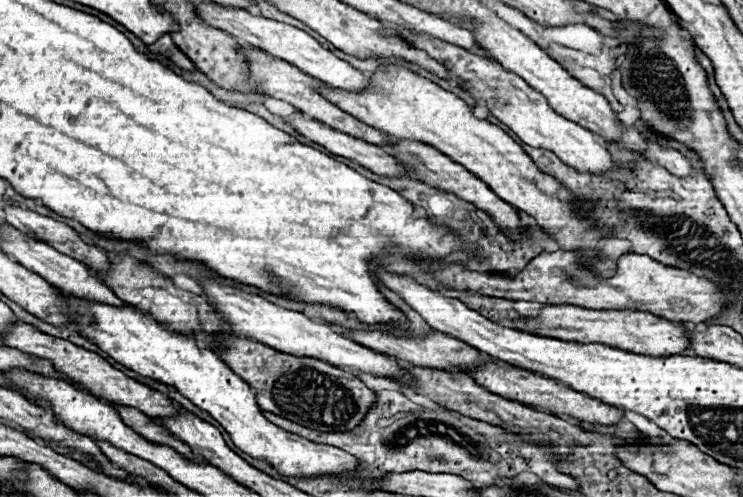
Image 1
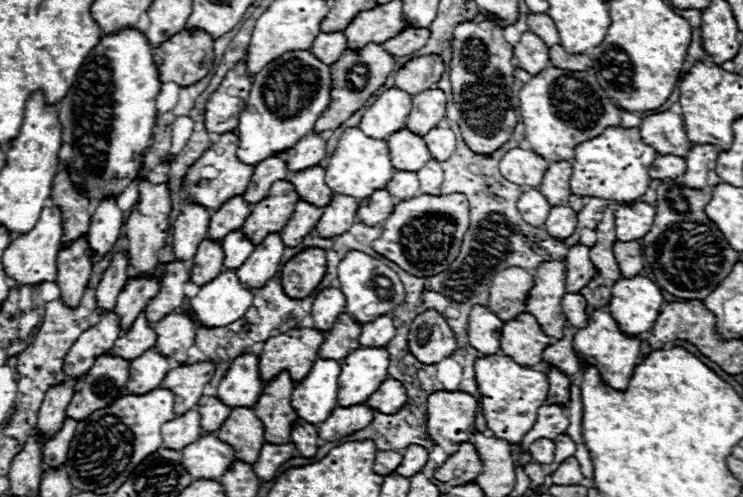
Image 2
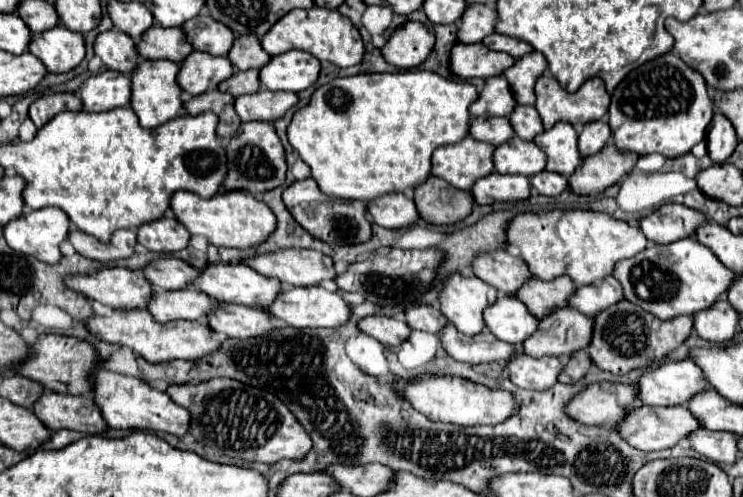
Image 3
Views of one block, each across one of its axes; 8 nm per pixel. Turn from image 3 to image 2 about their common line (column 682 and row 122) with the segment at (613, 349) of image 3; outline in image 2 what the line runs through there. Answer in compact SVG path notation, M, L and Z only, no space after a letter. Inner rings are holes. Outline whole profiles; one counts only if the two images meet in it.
M366 44L360 50L348 50L346 48L346 52L342 52L338 62L334 62L330 68L332 68L332 84L334 84L334 88L330 92L328 110L322 112L322 116L316 120L316 126L314 126L316 132L334 130L344 120L348 120L350 114L360 110L366 104L366 100L386 82L386 76L394 70L394 56L388 54L382 48L382 44Z

